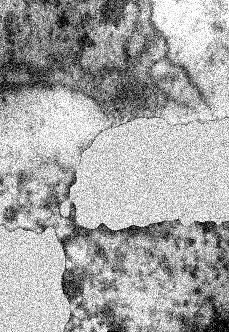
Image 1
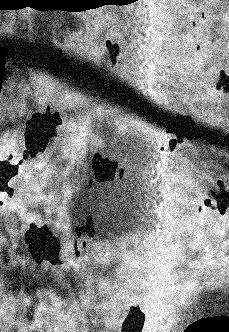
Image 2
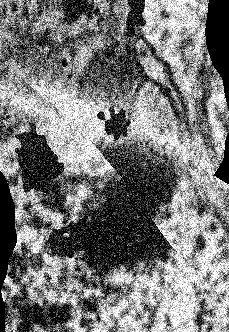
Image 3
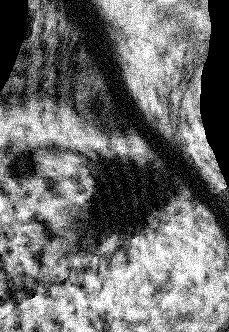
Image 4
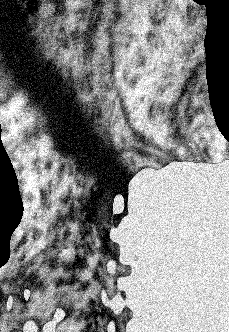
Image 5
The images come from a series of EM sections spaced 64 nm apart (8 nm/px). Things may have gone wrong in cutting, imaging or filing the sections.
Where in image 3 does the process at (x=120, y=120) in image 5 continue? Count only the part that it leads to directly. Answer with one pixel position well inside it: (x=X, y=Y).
(x=151, y=65)

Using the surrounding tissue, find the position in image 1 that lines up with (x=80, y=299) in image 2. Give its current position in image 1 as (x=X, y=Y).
(x=88, y=289)

